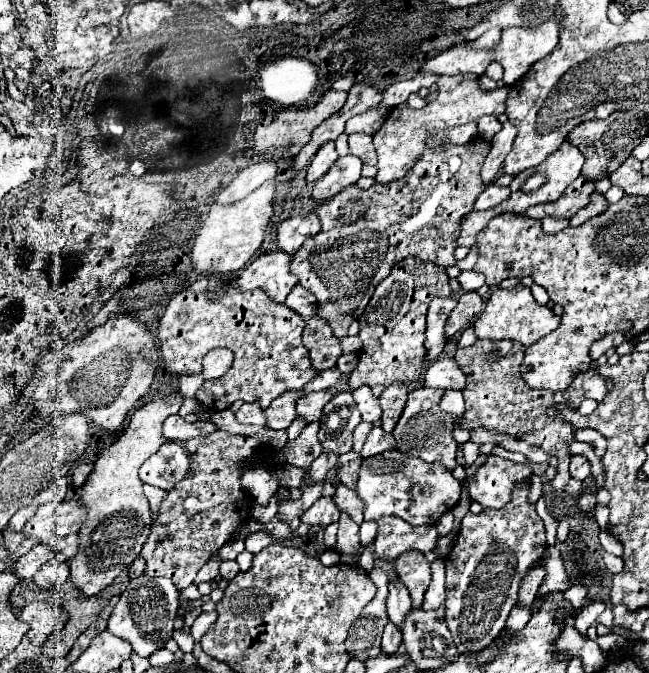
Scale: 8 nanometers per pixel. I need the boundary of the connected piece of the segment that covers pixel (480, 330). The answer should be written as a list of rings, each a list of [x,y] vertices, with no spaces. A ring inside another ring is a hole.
[[[518,285],[516,289],[496,289],[484,311],[474,321],[474,331],[478,339],[514,339],[522,345],[532,345],[536,339],[552,333],[560,323],[560,317],[554,315],[554,311],[546,305],[538,305],[536,299],[532,299],[532,293],[528,287]]]

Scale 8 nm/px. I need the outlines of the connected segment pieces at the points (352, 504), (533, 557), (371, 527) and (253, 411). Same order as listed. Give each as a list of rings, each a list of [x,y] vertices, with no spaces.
[[[340,485],[336,487],[334,491],[334,501],[338,505],[340,511],[348,513],[356,523],[362,523],[364,521],[364,507],[362,507],[362,501],[358,499],[358,495],[354,495],[352,489]]]
[[[518,485],[514,489],[512,501],[502,509],[484,509],[480,515],[468,511],[462,519],[456,545],[446,557],[446,625],[452,631],[460,653],[478,653],[500,635],[512,607],[518,603],[518,585],[522,577],[542,559],[546,551],[544,523],[538,517],[534,505],[526,501],[528,489],[528,485]]]
[[[364,521],[364,523],[360,525],[362,547],[368,547],[368,545],[376,539],[376,531],[378,531],[378,527],[376,527],[376,523],[374,523],[374,521]]]
[[[244,403],[244,405],[238,409],[236,419],[238,419],[240,423],[252,423],[252,425],[266,425],[266,423],[268,423],[268,419],[266,419],[266,415],[264,415],[264,409],[258,407],[258,405],[254,405],[254,403],[252,403],[252,405]]]

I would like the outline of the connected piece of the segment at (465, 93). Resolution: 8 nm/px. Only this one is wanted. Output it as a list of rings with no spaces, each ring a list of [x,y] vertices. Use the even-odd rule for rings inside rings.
[[[442,75],[438,79],[438,99],[428,103],[422,109],[412,109],[408,103],[402,103],[392,109],[386,123],[380,127],[380,131],[373,136],[373,144],[378,153],[378,175],[376,183],[390,183],[394,179],[400,179],[410,171],[410,167],[422,157],[422,151],[426,151],[426,139],[434,137],[440,131],[452,129],[456,125],[464,125],[470,121],[478,121],[482,115],[502,115],[504,103],[508,97],[508,87],[484,91],[478,85],[476,75]]]

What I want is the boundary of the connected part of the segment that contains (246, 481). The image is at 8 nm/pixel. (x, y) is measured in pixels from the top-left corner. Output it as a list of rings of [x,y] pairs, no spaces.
[[[254,467],[250,471],[244,471],[240,481],[242,481],[244,489],[252,493],[254,501],[262,507],[266,507],[270,503],[272,495],[280,487],[276,473],[272,469],[264,469],[264,467]]]

